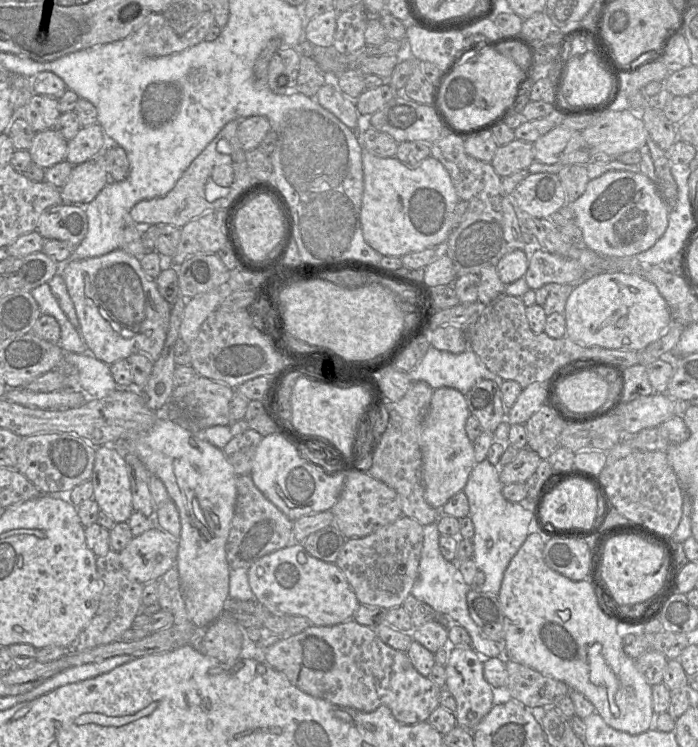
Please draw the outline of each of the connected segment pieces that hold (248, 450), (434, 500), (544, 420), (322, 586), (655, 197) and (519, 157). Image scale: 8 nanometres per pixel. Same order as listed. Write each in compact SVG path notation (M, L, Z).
M249 428L244 433L233 437L222 449L236 475L250 475L254 455L262 438L258 432Z
M453 388L434 390L420 432L420 449L424 498L435 509L441 509L450 498L463 491L476 464L473 442L465 430L470 415L464 394Z
M543 406L524 424L527 434L527 448L536 452L542 460L559 447L559 437L566 424L555 412Z
M301 544L288 545L258 559L248 570L250 588L271 613L307 617L315 626L331 626L352 619L359 601L335 563L308 554Z
M609 171L590 180L585 192L570 204L574 222L583 233L583 245L605 257L634 257L652 247L664 234L669 209L651 180L642 173Z
M515 139L500 146L490 163L496 173L503 178L529 168L535 161L533 143Z

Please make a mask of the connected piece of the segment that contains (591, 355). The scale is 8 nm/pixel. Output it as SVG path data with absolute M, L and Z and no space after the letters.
M505 294L487 305L473 325L469 348L491 372L504 381L516 381L523 389L536 382L546 382L559 366L568 361L596 363L596 358L611 358L624 368L641 364L641 351L583 346L567 337L554 339L544 332L534 333L529 327L522 299Z

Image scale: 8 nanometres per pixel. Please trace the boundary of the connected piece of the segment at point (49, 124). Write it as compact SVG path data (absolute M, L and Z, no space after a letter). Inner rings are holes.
M35 94L19 109L19 117L23 118L35 132L53 128L61 115L58 99Z

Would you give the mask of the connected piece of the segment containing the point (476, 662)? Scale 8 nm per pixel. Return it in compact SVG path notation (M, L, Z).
M455 647L445 664L446 682L443 688L446 688L456 701L456 725L469 731L474 731L494 705L493 687L484 678L484 659L473 648Z

